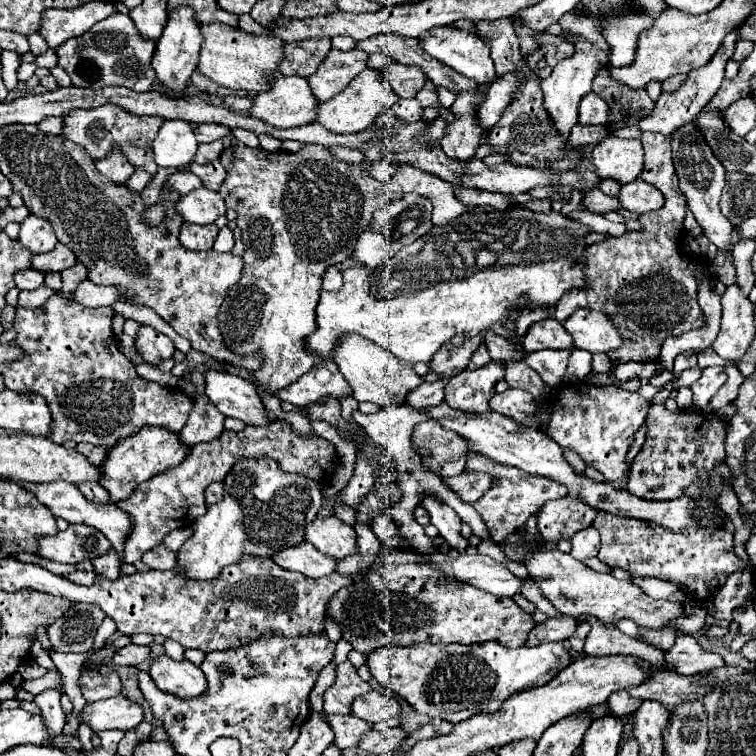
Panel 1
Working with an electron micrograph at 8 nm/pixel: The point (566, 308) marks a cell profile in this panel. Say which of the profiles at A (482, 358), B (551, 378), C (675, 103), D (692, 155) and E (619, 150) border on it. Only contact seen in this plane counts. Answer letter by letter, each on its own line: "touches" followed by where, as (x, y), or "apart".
A: apart
B: apart
C: touches (656, 132)
D: touches (677, 175)
E: touches (643, 156)

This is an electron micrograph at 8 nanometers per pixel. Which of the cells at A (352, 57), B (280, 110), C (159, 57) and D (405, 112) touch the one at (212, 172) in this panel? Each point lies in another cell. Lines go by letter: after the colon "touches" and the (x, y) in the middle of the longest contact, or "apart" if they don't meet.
A: apart
B: apart
C: apart
D: apart

